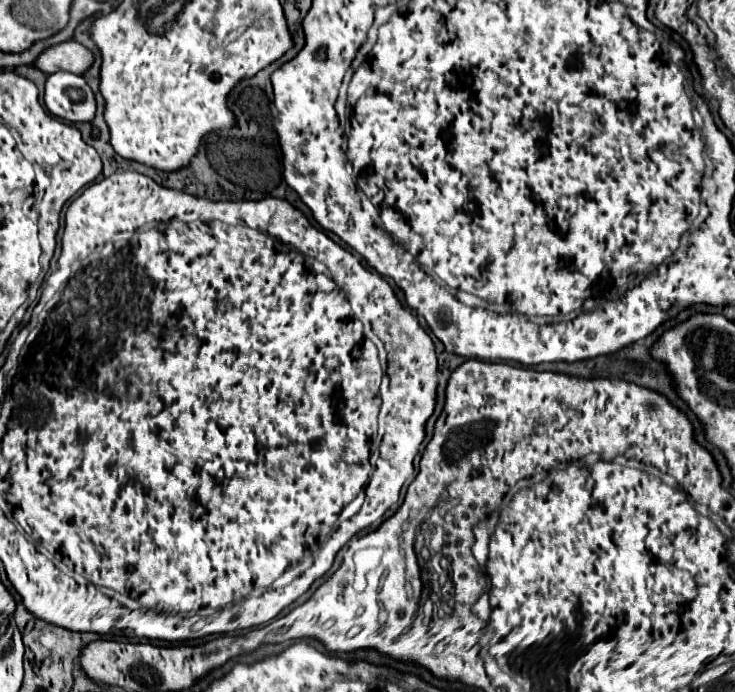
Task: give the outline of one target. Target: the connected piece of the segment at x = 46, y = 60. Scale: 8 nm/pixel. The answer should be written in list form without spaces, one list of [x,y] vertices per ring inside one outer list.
[[[66,41],[56,47],[50,47],[36,59],[36,67],[46,75],[56,71],[70,71],[76,75],[84,75],[94,63],[92,51],[88,51],[78,41]]]

